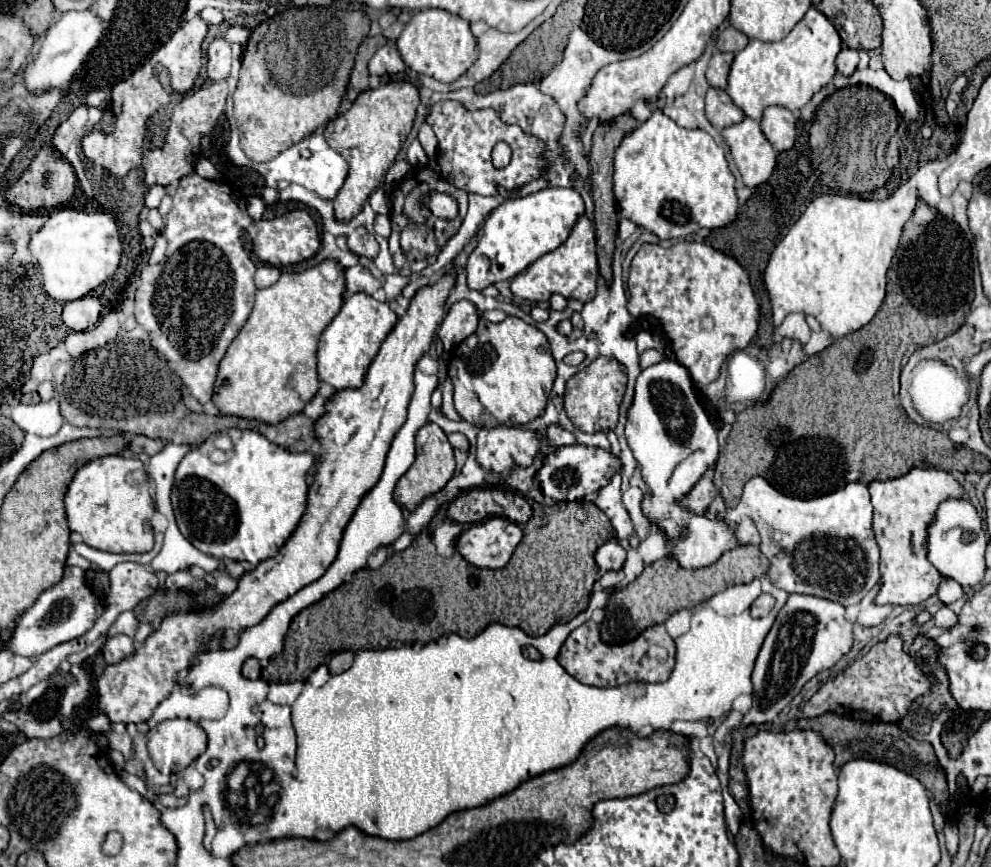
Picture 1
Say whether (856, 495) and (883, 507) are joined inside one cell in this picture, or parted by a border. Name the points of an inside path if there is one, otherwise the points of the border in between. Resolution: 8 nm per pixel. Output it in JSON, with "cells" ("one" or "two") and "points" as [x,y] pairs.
{"cells":"two","points":[[867,484],[867,486],[869,487],[871,502],[873,505],[873,530],[875,533],[875,540],[878,542],[878,547],[880,548],[880,582]]}

